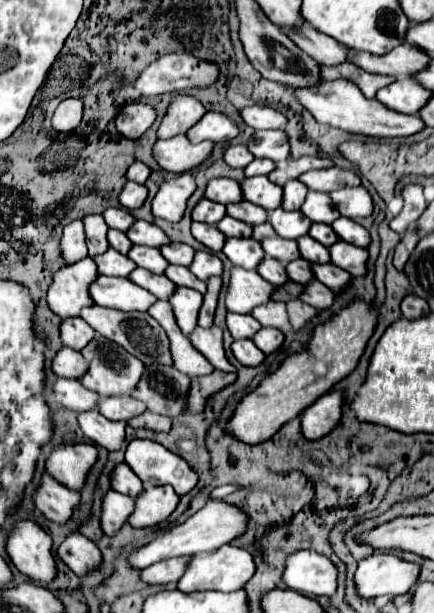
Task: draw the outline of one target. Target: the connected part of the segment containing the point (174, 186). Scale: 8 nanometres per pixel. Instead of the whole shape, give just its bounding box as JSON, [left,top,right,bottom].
[152,172,196,222]

